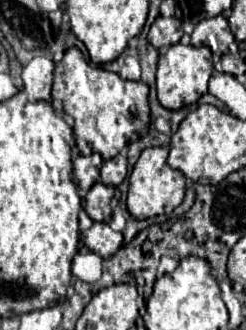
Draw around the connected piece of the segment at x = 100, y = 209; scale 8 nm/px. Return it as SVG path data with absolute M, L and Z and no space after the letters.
M95 183L87 197L85 197L85 213L93 219L93 221L109 221L109 211L111 211L111 199L113 199L113 187L107 187L103 183Z

